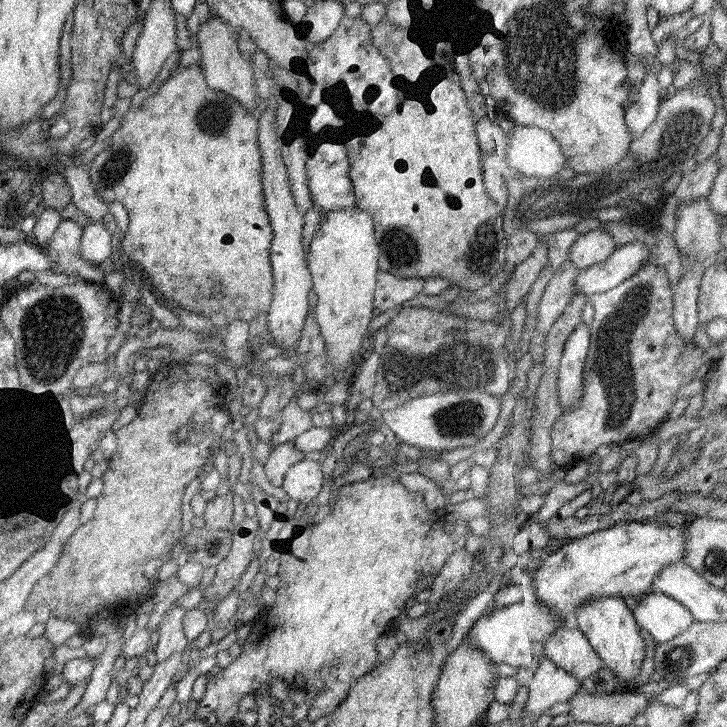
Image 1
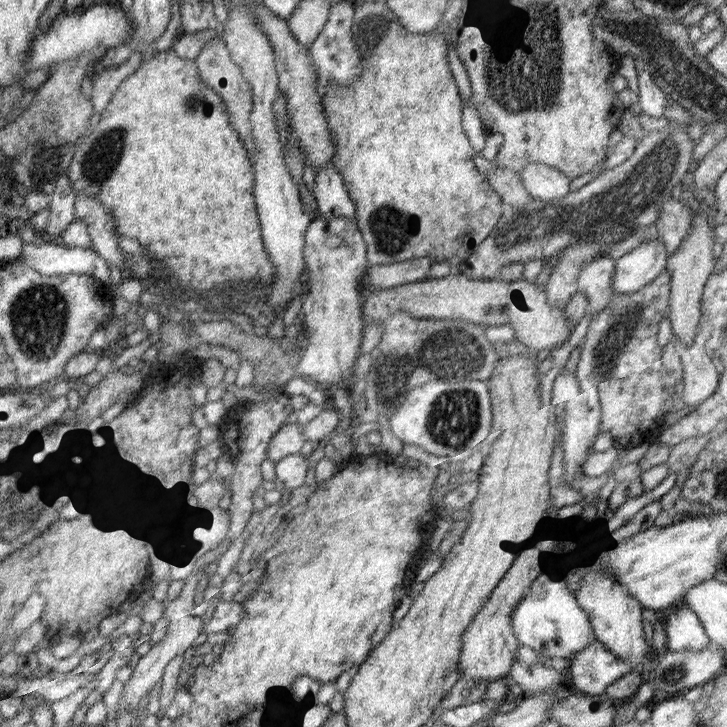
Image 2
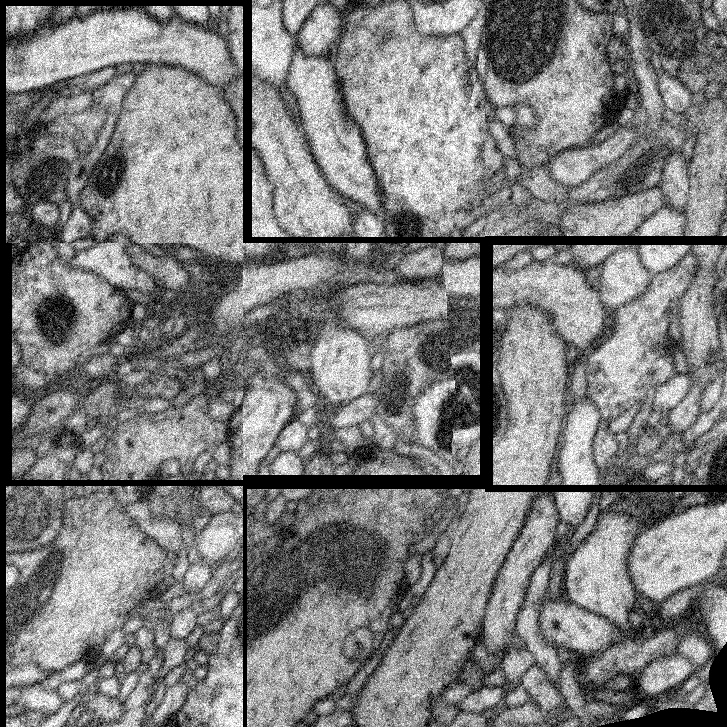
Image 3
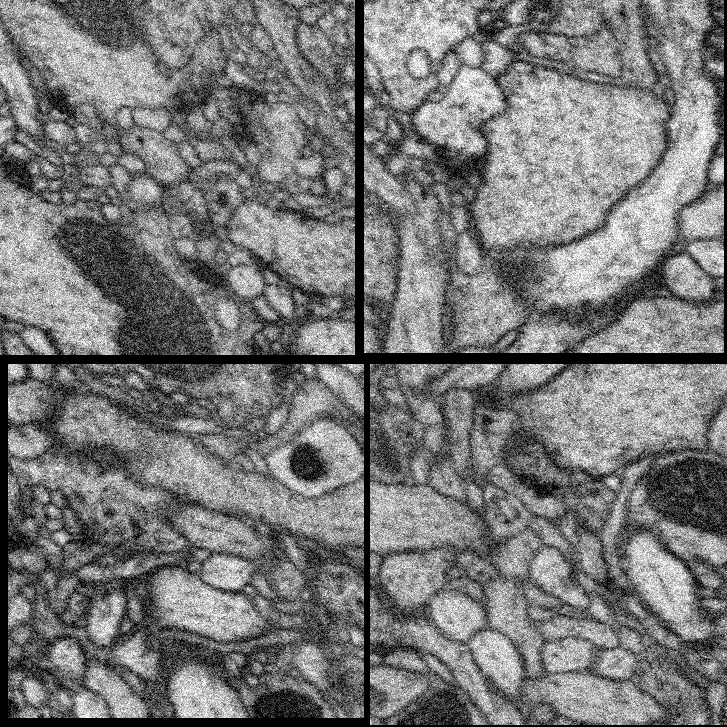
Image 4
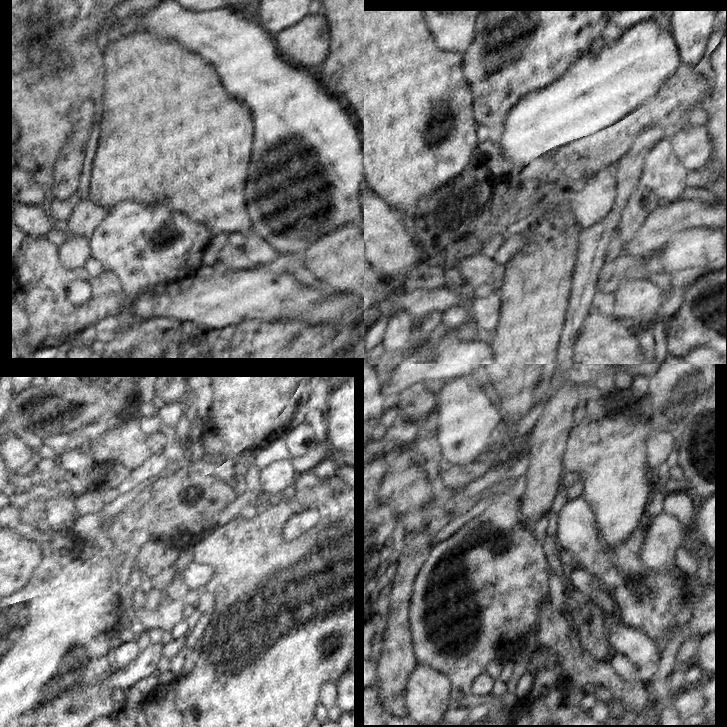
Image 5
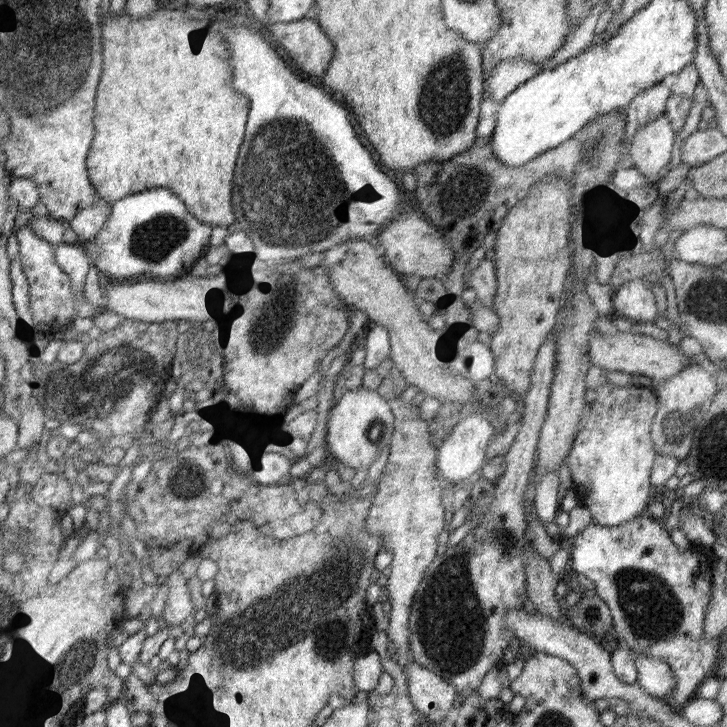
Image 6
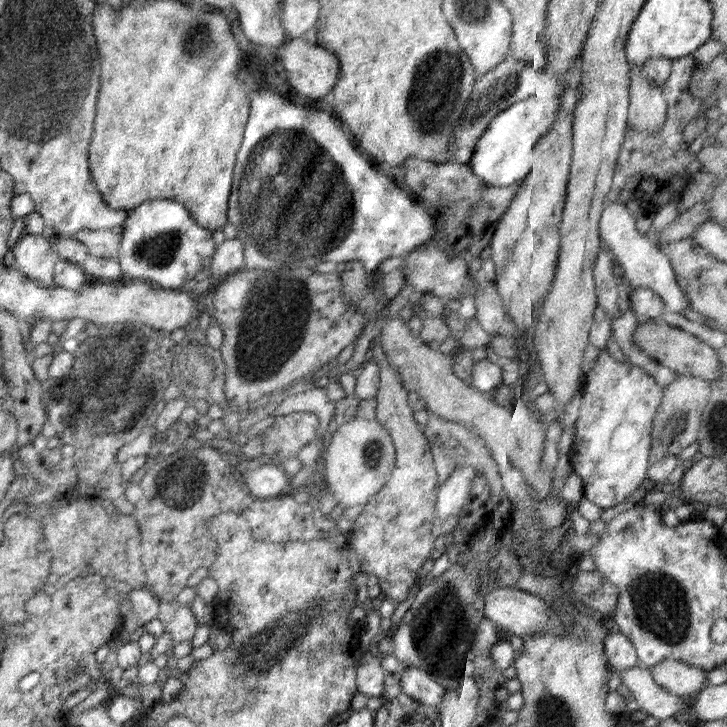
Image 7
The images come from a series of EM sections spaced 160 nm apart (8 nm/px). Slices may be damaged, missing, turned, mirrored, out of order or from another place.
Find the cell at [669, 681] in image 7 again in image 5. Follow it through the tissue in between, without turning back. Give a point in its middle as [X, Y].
[636, 645]

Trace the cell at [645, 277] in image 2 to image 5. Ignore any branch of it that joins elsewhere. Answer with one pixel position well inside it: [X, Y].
[691, 248]

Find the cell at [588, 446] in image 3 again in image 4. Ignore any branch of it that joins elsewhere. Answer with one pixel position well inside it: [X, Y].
[232, 574]

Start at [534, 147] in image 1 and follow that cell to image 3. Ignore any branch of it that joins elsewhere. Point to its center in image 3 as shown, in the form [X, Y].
[574, 166]

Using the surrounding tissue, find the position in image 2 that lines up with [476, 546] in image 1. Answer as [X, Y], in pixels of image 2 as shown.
[483, 528]

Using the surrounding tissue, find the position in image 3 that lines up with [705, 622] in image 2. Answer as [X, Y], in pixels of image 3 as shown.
[697, 621]

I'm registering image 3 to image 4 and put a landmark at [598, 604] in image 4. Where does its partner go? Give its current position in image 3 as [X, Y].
[618, 127]

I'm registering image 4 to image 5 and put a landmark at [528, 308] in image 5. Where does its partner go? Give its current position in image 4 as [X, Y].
[436, 516]

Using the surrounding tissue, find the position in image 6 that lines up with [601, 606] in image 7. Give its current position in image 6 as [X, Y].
[600, 618]

